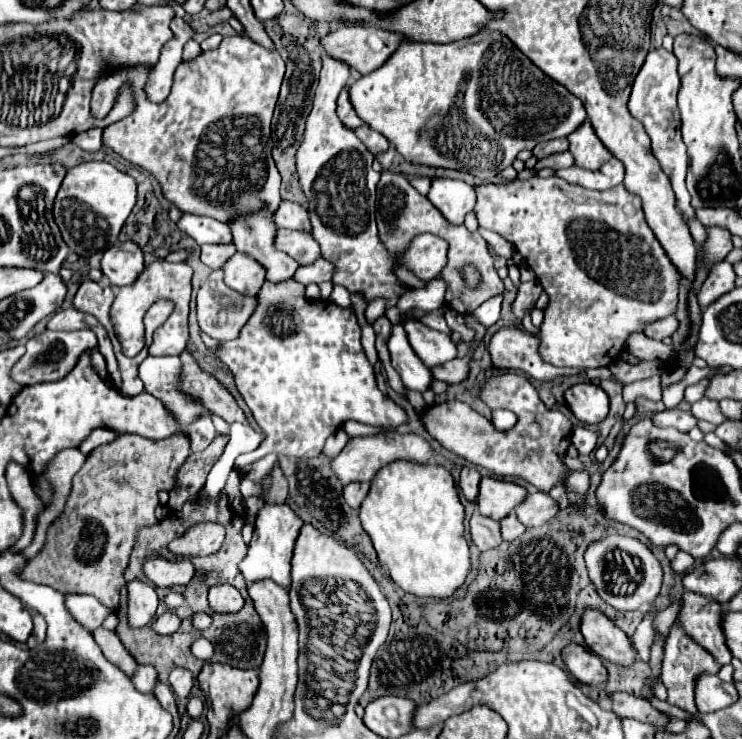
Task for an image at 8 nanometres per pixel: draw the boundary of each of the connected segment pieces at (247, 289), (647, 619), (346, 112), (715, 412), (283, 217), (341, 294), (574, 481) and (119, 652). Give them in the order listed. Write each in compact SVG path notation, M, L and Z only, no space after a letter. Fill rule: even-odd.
M246 253L232 255L222 269L224 269L224 283L230 289L250 297L254 297L260 291L266 275L266 269L258 265L258 261L252 261L252 257Z
M656 609L648 611L642 619L642 623L638 625L636 633L632 635L632 643L636 647L636 651L640 653L640 659L642 661L648 661L650 659L650 645L654 641L654 631L652 631L652 621L656 617Z
M348 81L348 85L342 89L342 93L340 93L340 97L338 97L338 117L340 117L340 121L342 121L346 127L356 129L356 127L364 125L364 121L354 113L354 107L352 107L350 95L348 95L348 87L350 87L350 81Z
M702 399L702 401L694 403L692 405L692 415L696 419L704 419L704 421L710 421L714 425L720 425L726 419L724 413L720 411L718 401L710 401L710 399Z
M282 199L280 207L276 209L274 221L276 221L278 227L290 227L290 229L300 229L300 231L312 229L306 207L292 203L292 201L286 201L286 199Z
M334 285L334 291L332 291L332 297L330 297L336 305L342 305L342 307L352 307L350 305L350 291L342 285Z
M568 471L568 473L566 473L564 487L566 487L568 491L584 493L584 491L588 491L588 485L590 485L590 477L588 477L586 471Z
M104 627L96 629L92 635L94 635L96 643L100 645L102 653L104 653L114 665L118 665L126 675L134 677L134 673L136 673L136 661L134 661L134 659L130 657L130 653L124 649L124 645L122 645L122 641L118 639L118 635L116 635L116 633L110 633L110 631L104 629Z

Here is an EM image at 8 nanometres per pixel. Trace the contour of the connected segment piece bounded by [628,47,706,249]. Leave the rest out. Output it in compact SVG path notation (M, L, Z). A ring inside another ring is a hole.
M664 47L654 49L648 53L636 81L632 87L632 95L628 101L628 109L632 113L634 119L638 119L644 126L648 137L650 137L651 150L654 157L658 159L662 171L668 175L668 179L672 181L672 189L676 193L676 203L678 209L682 211L682 215L688 221L690 233L700 249L700 245L706 239L706 231L704 225L696 219L696 213L690 205L690 193L686 189L686 169L688 169L688 155L686 155L686 145L680 137L680 113L678 113L678 105L676 105L676 95L680 89L680 77L678 77L678 59L674 57L674 53L666 51Z

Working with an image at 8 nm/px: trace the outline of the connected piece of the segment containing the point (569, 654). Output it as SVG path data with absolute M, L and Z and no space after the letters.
M568 645L562 653L562 659L568 671L574 675L576 681L586 685L604 685L608 681L608 671L598 655L582 645Z

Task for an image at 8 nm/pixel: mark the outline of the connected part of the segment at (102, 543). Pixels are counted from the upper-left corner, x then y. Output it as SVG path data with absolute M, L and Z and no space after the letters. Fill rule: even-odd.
M126 433L108 445L96 447L74 477L66 511L50 527L44 551L30 561L22 577L46 583L64 595L94 595L115 611L124 585L124 569L136 545L136 533L158 523L154 515L160 505L158 493L176 485L176 473L186 457L188 441L178 435L152 441Z

